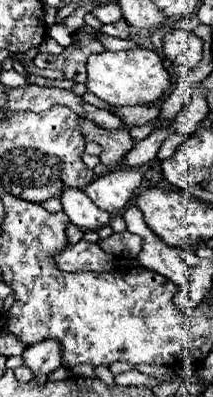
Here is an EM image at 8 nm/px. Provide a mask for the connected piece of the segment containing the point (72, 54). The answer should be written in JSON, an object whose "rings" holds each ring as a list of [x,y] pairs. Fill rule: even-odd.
{"rings":[[[76,31],[72,35],[72,43],[68,47],[64,47],[64,51],[60,55],[42,51],[34,57],[34,63],[40,69],[58,69],[58,71],[62,71],[66,79],[84,83],[86,81],[86,59],[92,53],[102,53],[102,51],[104,51],[104,45],[96,37],[96,33]]]}

